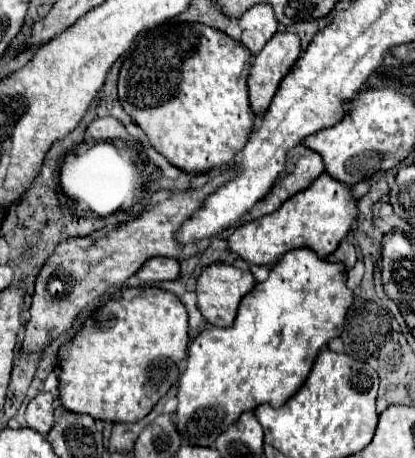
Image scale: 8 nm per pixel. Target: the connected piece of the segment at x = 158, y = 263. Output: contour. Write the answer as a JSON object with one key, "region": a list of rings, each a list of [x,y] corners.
{"region":[[[158,256],[144,262],[144,266],[136,272],[136,278],[144,284],[152,284],[152,282],[162,282],[162,280],[176,280],[178,274],[180,274],[178,260]]]}

